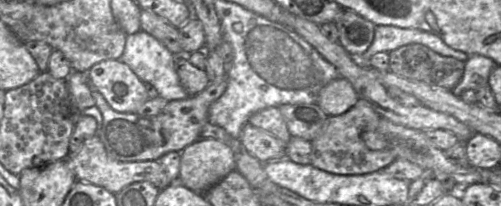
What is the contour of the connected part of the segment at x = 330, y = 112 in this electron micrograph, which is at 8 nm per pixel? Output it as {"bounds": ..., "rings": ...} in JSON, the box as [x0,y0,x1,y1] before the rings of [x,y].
{"bounds":[316,76,358,116],"rings":[[[339,76],[322,88],[316,103],[328,116],[337,116],[352,108],[358,100],[351,83]]]}

